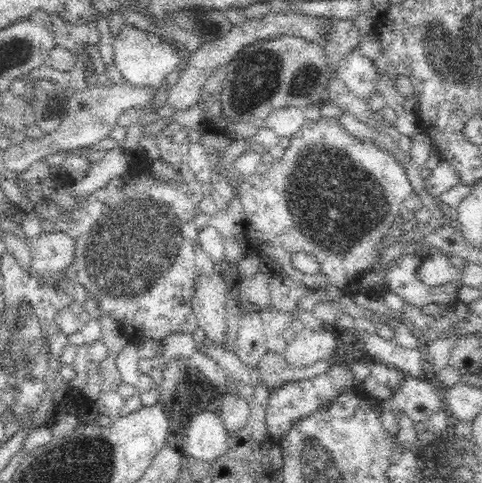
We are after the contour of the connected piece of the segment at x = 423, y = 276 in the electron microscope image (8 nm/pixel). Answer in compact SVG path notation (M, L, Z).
M434 251L420 264L418 268L418 279L430 287L437 287L454 281L458 290L463 286L461 284L461 273L450 260L449 255Z

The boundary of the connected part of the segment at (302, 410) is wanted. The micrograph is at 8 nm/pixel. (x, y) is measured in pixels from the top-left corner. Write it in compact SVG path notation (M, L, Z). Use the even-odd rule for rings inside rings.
M339 362L334 364L328 372L316 378L288 382L281 387L272 388L266 408L266 427L268 427L268 433L274 444L282 440L282 436L294 426L294 422L311 416L319 409L334 403L344 392L350 392L352 388L358 388L358 386L362 384L356 380L354 372L347 364Z

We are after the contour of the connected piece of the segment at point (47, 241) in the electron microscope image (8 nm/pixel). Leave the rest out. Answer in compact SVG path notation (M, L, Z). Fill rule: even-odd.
M43 233L32 240L30 275L46 278L62 272L75 257L74 239L64 233Z

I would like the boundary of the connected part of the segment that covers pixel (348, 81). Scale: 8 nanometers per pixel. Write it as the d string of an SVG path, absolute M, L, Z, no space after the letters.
M358 46L344 58L344 62L340 64L340 70L337 70L337 75L350 92L361 98L370 98L376 90L376 85L374 86L376 70L372 59L368 60Z

